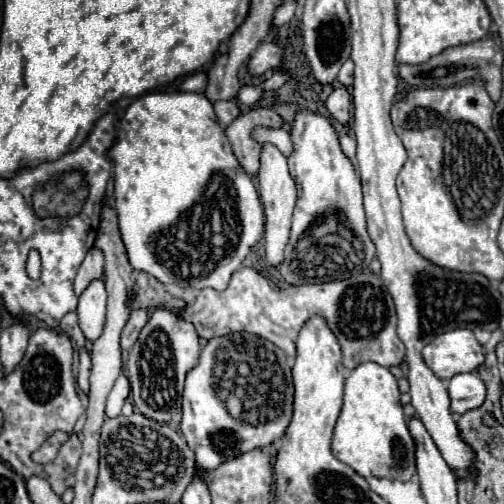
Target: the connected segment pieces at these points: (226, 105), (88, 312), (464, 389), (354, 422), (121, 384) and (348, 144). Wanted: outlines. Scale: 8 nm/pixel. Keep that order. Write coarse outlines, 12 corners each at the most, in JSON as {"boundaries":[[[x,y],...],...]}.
{"boundaries":[[[216,101],[216,113],[220,125],[226,127],[240,115],[234,101]],[[102,279],[78,297],[84,337],[96,341],[104,329],[106,289]],[[476,373],[448,379],[450,411],[460,415],[484,403]],[[360,363],[332,453],[362,477],[410,481],[396,377]],[[122,373],[106,401],[106,417],[118,417],[130,395],[130,383]],[[350,135],[340,137],[344,155],[356,161],[356,141]]]}

